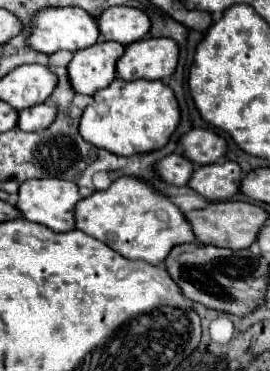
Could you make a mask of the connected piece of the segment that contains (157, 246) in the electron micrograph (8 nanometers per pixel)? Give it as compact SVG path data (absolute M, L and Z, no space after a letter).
M119 178L107 190L95 190L75 206L75 228L101 240L129 260L159 264L175 244L193 242L191 226L181 210L149 184L135 178Z

